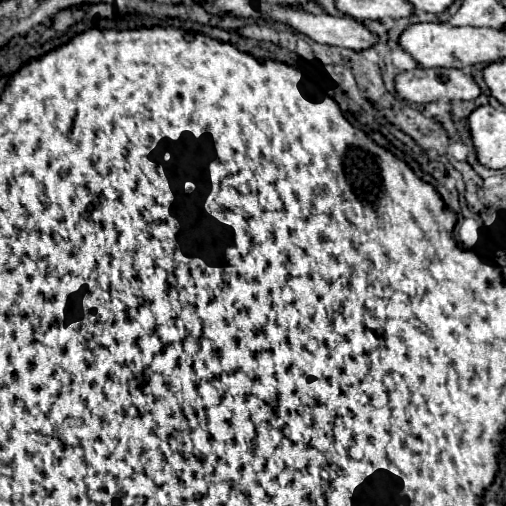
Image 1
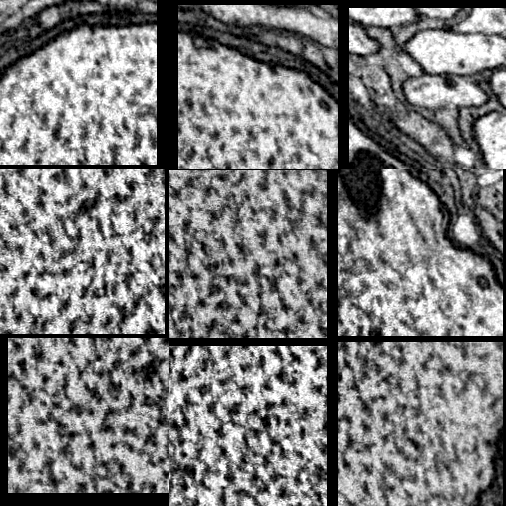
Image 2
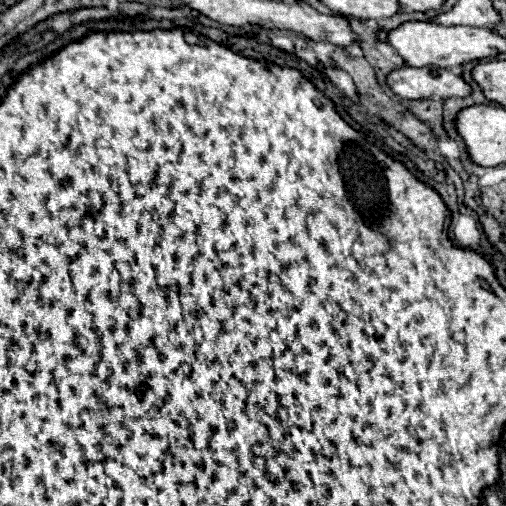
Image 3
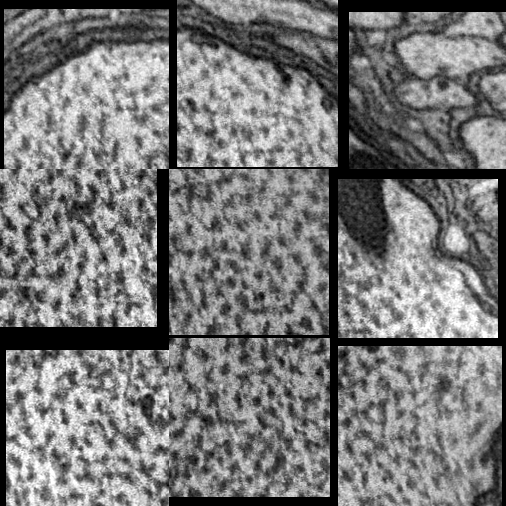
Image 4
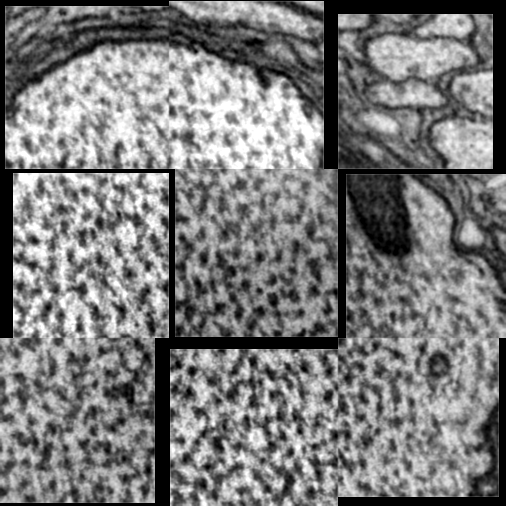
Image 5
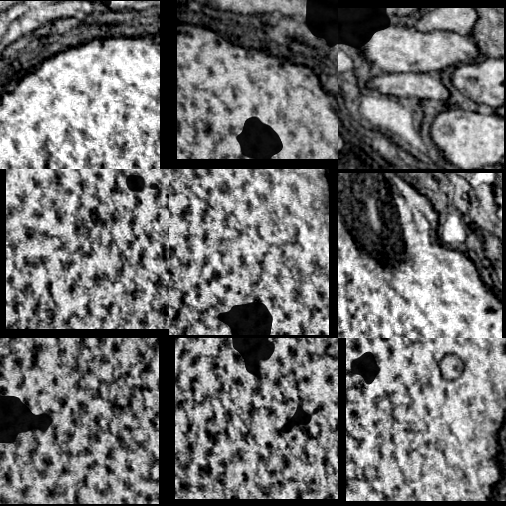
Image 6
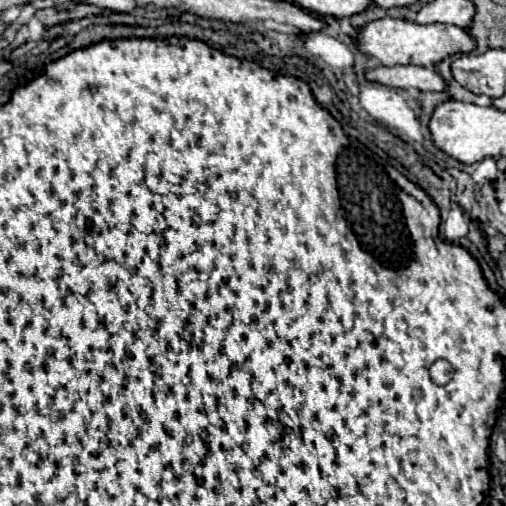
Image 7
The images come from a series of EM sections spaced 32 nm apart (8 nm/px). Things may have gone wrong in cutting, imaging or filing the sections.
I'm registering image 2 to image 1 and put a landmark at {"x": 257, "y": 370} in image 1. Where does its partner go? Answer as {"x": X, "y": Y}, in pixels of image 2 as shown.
{"x": 247, "y": 378}

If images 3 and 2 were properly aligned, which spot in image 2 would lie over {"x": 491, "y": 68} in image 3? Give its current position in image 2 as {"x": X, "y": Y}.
{"x": 503, "y": 75}

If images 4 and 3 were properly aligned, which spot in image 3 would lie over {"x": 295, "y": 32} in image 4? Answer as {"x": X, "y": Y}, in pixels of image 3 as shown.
{"x": 287, "y": 34}

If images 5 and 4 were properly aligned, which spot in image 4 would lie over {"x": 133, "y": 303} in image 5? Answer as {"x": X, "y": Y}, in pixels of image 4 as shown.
{"x": 109, "y": 288}

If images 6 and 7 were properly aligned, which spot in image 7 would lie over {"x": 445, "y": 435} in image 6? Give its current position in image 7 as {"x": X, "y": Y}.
{"x": 437, "y": 441}

